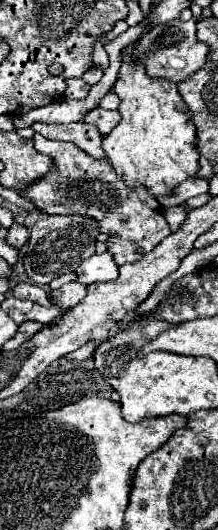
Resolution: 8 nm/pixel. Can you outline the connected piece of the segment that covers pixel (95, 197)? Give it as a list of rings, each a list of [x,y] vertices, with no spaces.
[[[37,133],[33,135],[33,143],[39,153],[53,157],[57,169],[53,169],[35,185],[29,185],[21,195],[49,215],[79,213],[97,219],[101,225],[101,233],[113,235],[107,241],[107,251],[113,255],[117,265],[139,261],[145,253],[151,253],[153,247],[169,235],[169,225],[163,217],[161,205],[153,197],[149,197],[143,187],[129,191],[123,185],[121,177],[115,173],[113,165],[109,165],[109,161],[93,159],[73,143],[51,141]]]

